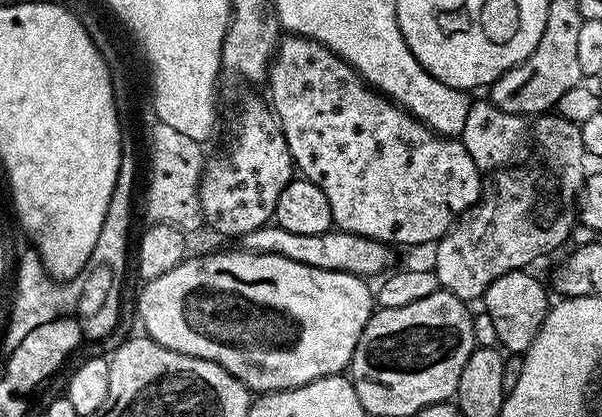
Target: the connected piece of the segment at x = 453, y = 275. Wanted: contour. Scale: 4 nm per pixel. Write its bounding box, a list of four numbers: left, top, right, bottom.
[434,112,586,304]

